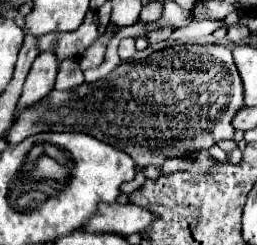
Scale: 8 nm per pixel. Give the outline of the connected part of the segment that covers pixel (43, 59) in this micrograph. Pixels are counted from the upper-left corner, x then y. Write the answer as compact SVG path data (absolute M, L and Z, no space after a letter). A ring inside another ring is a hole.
M51 50L41 52L31 66L31 72L25 80L25 88L23 88L23 94L17 102L17 106L27 108L27 106L39 102L41 98L45 98L55 86L57 72L59 72L59 62L57 62L55 52L51 52Z

